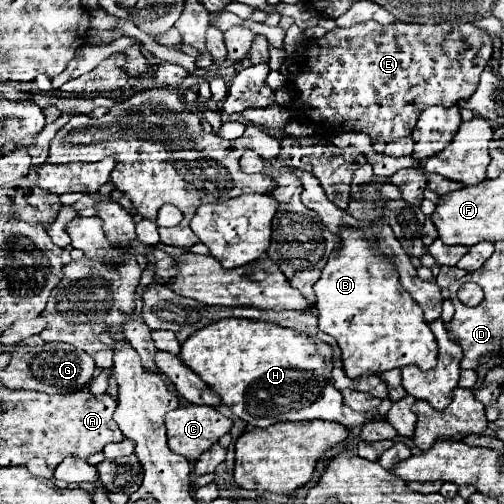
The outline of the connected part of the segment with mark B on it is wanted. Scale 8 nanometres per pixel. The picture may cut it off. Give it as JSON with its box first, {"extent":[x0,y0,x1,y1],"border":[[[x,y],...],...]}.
{"extent":[315,227,437,379],"border":[[[343,227],[339,235],[341,249],[329,257],[325,269],[321,271],[321,279],[315,283],[315,307],[319,317],[319,329],[331,335],[341,347],[345,375],[357,379],[361,375],[377,375],[395,367],[401,369],[405,365],[417,365],[421,371],[433,369],[437,365],[437,341],[423,319],[423,309],[411,299],[411,295],[399,283],[399,273],[395,265],[389,259],[385,259],[371,245],[371,241],[367,241],[361,229]]]}

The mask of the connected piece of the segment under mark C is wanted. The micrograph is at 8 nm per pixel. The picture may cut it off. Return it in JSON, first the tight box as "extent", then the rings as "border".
{"extent":[165,405,231,461],"border":[[[185,405],[169,411],[165,429],[169,449],[177,455],[197,461],[197,457],[215,445],[231,429],[231,419],[221,415],[215,407]]]}

